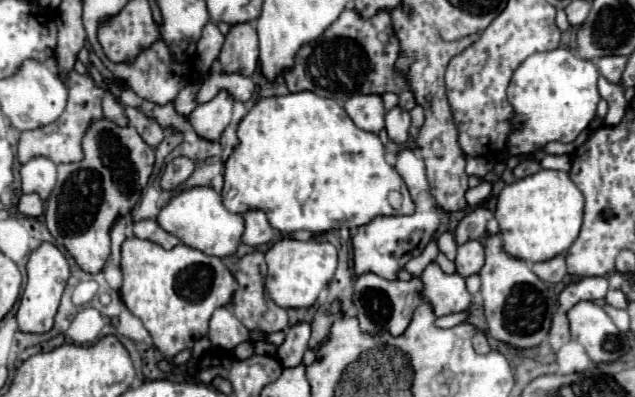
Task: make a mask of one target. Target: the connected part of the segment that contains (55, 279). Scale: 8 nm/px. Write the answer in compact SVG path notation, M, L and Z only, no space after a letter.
M44 242L30 254L26 270L28 270L28 282L26 282L24 294L20 298L20 308L16 312L18 330L28 332L28 334L44 334L44 332L52 330L52 326L54 326L54 316L56 316L60 298L62 298L64 286L70 278L70 268L68 268L64 254L54 244Z

